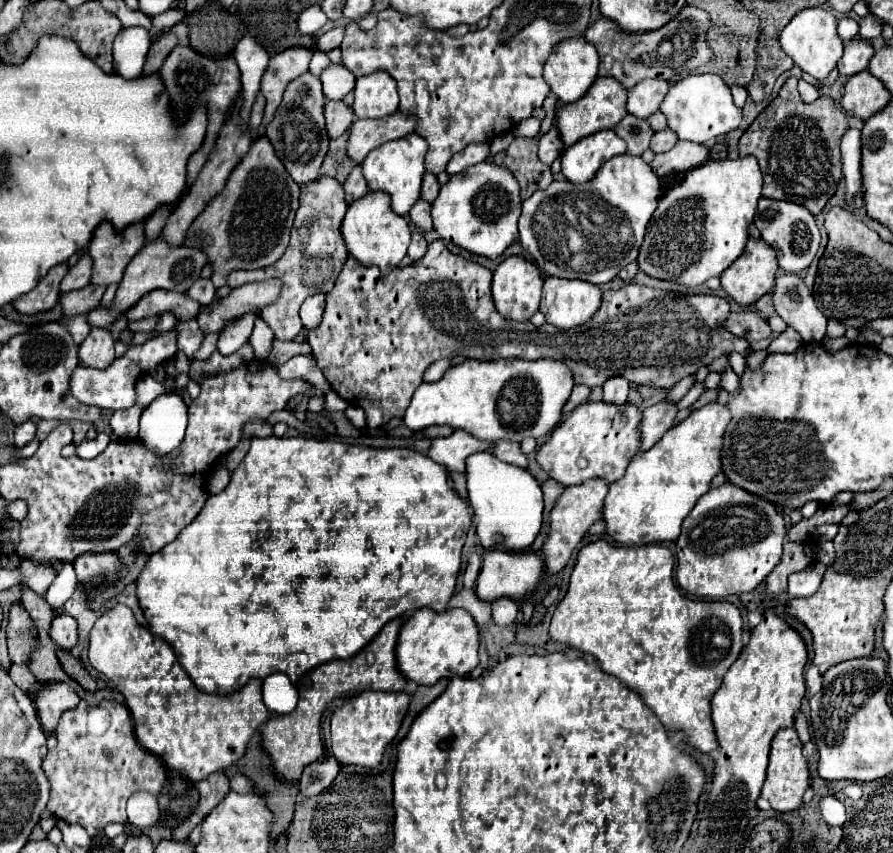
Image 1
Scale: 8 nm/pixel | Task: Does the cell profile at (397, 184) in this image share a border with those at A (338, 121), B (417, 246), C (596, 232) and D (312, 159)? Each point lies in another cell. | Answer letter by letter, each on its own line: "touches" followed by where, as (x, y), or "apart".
A: apart
B: apart
C: apart
D: apart

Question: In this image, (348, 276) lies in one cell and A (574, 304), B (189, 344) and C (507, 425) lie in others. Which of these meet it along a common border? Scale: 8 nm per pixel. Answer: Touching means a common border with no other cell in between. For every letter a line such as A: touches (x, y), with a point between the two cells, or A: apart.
A: touches (578, 324)
B: apart
C: touches (530, 360)

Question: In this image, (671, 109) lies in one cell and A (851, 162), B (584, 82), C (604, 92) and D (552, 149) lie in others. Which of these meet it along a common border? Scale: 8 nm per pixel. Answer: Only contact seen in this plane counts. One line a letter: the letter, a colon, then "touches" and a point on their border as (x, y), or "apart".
A: apart
B: apart
C: apart
D: apart

